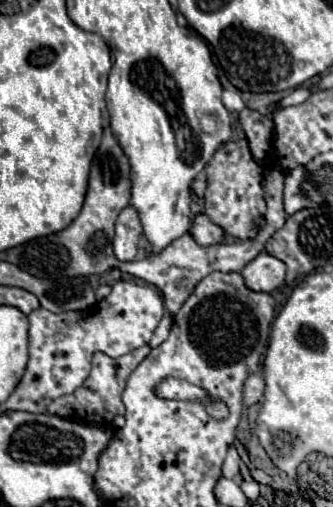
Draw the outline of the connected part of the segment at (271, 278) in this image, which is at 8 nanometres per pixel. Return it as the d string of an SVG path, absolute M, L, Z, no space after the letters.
M262 251L242 269L242 275L252 291L274 291L284 283L286 265L270 253Z

